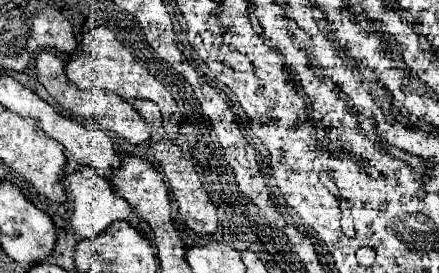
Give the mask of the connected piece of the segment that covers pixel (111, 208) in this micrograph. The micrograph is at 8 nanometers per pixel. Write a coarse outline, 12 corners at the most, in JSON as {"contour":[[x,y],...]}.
{"contour":[[96,172],[64,176],[70,224],[94,238],[116,220],[142,218]]}

